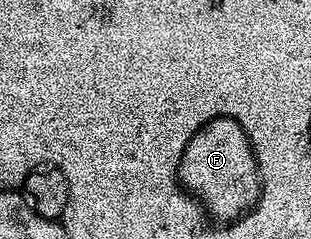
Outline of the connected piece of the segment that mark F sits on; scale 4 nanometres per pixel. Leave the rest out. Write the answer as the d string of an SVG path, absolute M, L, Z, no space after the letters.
M210 119L197 134L192 135L189 145L183 150L179 181L202 204L206 214L215 218L212 220L230 221L247 214L259 199L259 162L251 148L251 138L243 132L242 125L236 119Z

